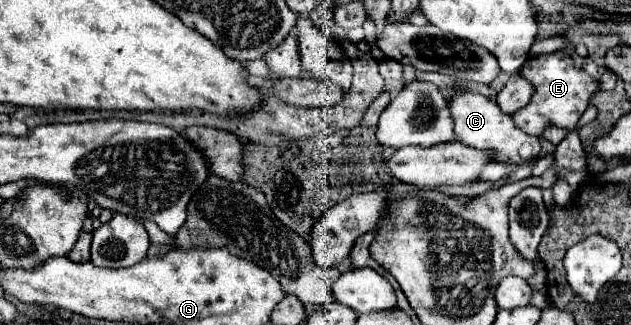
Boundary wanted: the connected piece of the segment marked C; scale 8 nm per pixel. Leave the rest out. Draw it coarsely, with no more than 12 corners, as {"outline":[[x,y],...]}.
{"outline":[[449,99],[455,137],[495,163],[531,163],[539,137],[523,133],[495,99]]}

